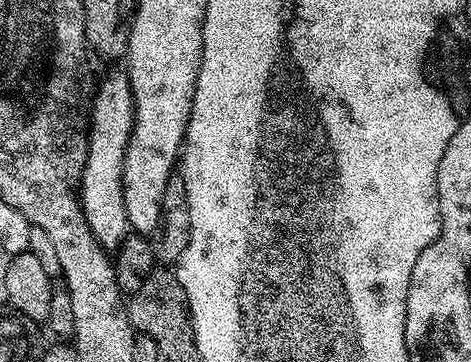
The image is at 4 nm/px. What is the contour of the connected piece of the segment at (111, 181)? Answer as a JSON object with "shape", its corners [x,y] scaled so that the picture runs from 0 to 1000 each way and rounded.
{"shape":[[[268,204],[236,207],[219,232],[208,232],[197,262],[193,312],[189,320],[189,381],[185,390],[185,442],[176,470],[176,511],[172,519],[172,558],[180,610],[197,644],[197,655],[221,688],[251,685],[274,644],[265,555],[261,552],[261,436],[278,387],[278,359],[287,351],[287,282],[278,265],[278,227]]]}

